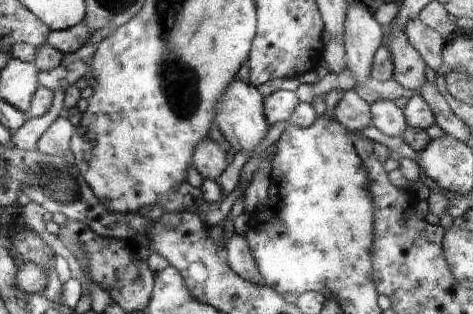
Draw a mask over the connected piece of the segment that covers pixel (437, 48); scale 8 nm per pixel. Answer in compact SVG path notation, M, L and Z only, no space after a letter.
M420 18L410 19L403 28L410 45L420 53L430 70L439 73L442 65L442 49L446 45L445 37L424 25Z

